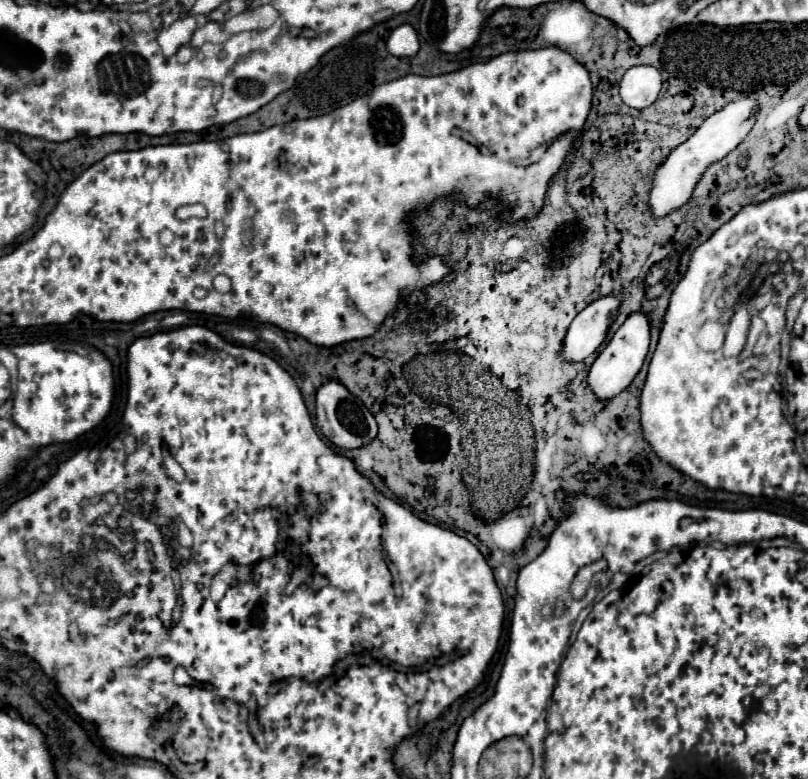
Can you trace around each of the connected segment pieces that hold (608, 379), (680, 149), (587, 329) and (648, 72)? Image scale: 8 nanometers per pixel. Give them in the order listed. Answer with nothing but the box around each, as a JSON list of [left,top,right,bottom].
[[588,313,650,401],[650,97,758,217],[562,293,620,363],[619,65,662,109]]

